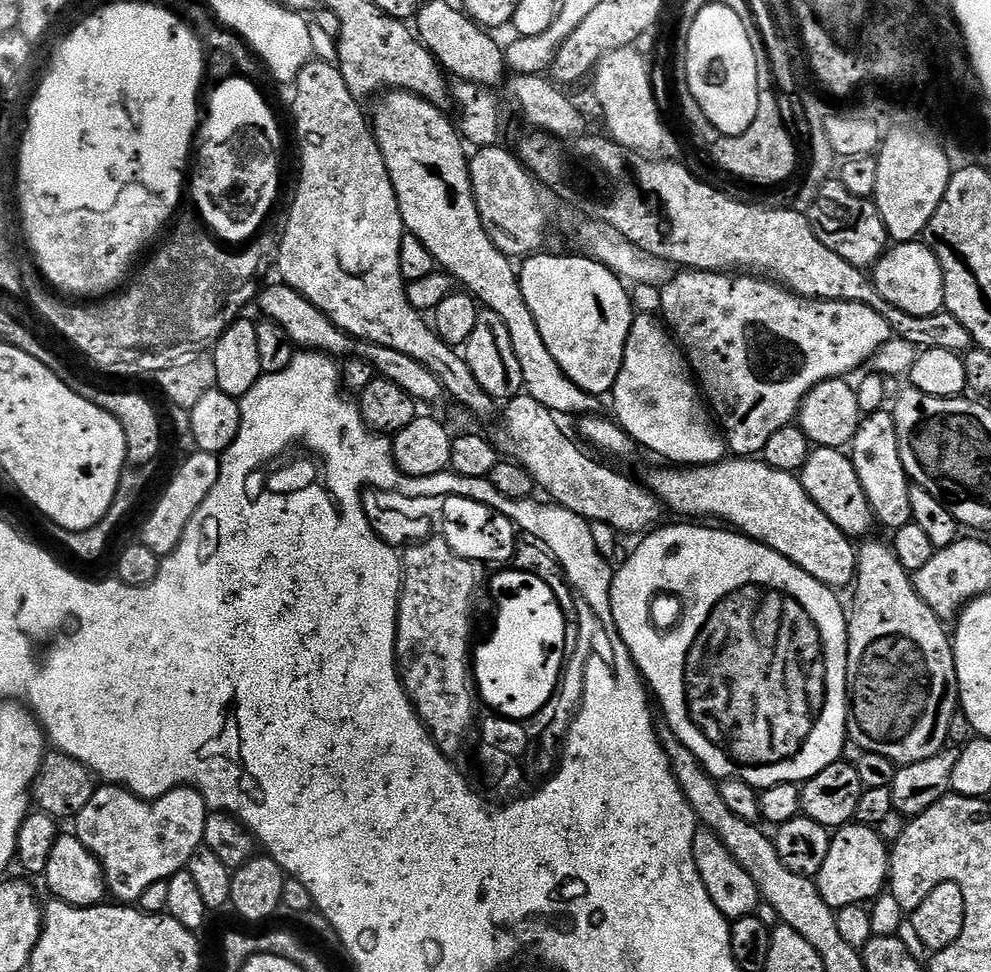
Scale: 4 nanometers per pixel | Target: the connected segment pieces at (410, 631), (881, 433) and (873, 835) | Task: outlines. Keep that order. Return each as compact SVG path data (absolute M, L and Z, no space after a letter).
M440 536L420 546L409 546L402 554L399 630L396 632L398 671L412 705L445 754L459 750L468 728L470 732L474 724L470 624L475 568L469 559L455 555Z
M891 411L867 413L859 423L855 425L856 436L850 445L850 455L858 478L862 482L862 490L872 507L873 517L878 521L879 527L881 524L889 530L911 524L910 481L900 457L896 423Z
M849 822L831 833L826 858L815 877L818 890L832 909L855 904L867 905L885 891L884 883L890 880L890 848L877 829Z

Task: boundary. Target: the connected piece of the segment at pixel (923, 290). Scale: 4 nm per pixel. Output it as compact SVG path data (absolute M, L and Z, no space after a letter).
M900 242L881 256L871 277L878 294L882 294L890 306L898 306L898 310L906 310L906 314L925 316L944 307L945 269L924 242Z

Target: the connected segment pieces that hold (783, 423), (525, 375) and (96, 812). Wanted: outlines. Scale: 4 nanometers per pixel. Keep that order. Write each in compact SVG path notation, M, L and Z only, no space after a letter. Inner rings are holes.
M696 269L680 270L661 287L659 294L660 308L664 311L663 323L667 325L680 347L684 349L684 355L688 357L689 365L698 377L699 387L705 391L710 390L711 396L709 394L708 398L711 403L715 402L715 406L712 408L715 419L722 429L727 451L740 458L748 458L759 453L766 446L766 442L770 442L770 437L776 431L789 427L797 419L800 404L808 397L812 389L817 388L825 380L847 377L849 375L847 372L852 372L855 368L862 367L863 364L865 367L883 344L894 339L890 322L886 318L882 318L882 314L878 314L878 310L870 310L870 306L862 306L858 302L838 302L837 300L806 300L795 292L789 291L777 281L754 274L731 276L727 273L702 272Z
M388 90L376 102L376 109L370 112L370 128L384 155L405 229L424 243L433 260L457 285L465 284L487 311L498 314L505 323L521 367L523 389L535 405L558 416L597 413L601 399L582 391L558 366L526 304L517 265L498 250L484 229L473 192L469 157L464 156L466 144L457 125L451 124L437 105L414 92Z
M101 785L97 787L90 802L74 818L74 834L84 846L118 846L120 842L120 866L105 866L105 881L109 891L117 901L132 904L148 888L160 882L166 882L175 872L187 869L194 850L198 850L204 843L204 831L210 809L208 803L202 798L202 794L195 788L175 788L162 798L153 800L141 800L125 790L121 785ZM128 864L136 866L136 874L122 874L128 870Z

